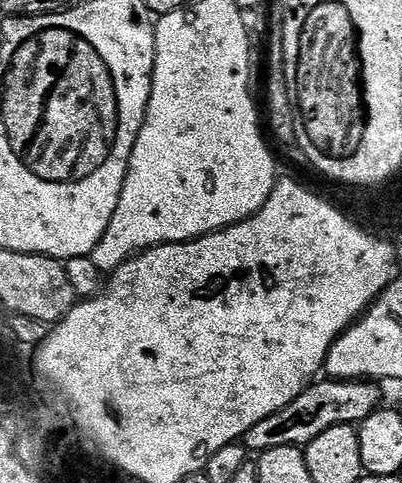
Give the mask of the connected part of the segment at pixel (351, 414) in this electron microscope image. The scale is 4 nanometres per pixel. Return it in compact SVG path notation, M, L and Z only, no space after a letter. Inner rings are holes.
M323 378L305 387L284 409L272 413L272 417L264 417L257 425L252 425L244 437L244 444L250 453L261 453L268 449L280 449L280 445L305 449L309 443L316 441L324 429L332 429L336 425L353 427L369 417L371 413L383 406L382 391L377 382L364 379L332 379Z

